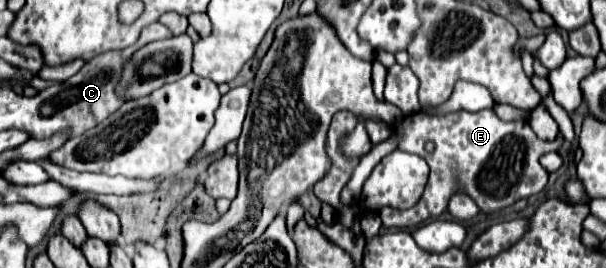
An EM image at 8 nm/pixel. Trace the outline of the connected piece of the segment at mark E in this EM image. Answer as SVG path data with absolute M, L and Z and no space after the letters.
M491 109L469 113L455 111L449 115L407 115L395 129L399 135L399 149L423 157L431 169L429 183L421 203L407 211L381 209L379 217L385 227L413 227L427 219L439 217L447 209L447 201L455 191L471 195L477 207L485 213L513 205L515 201L539 193L547 185L549 173L539 165L539 155L557 151L563 135L547 143L535 137L527 121L501 121Z

